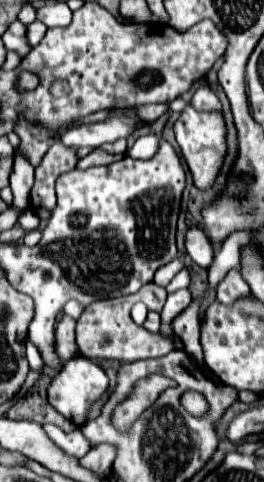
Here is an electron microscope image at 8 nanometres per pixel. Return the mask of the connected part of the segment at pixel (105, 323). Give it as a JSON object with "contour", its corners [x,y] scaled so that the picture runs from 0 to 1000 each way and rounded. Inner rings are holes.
{"contour":[[[553,587],[523,608],[508,612],[477,612],[477,616],[447,616],[447,620],[409,620],[409,624],[371,624],[348,629],[341,637],[318,641],[318,649],[303,654],[303,662],[288,666],[288,707],[295,720],[326,732],[333,745],[341,741],[394,741],[394,745],[439,745],[462,753],[500,753],[500,749],[530,749],[530,745],[568,745],[568,741],[614,741],[636,737],[644,728],[659,728],[659,697],[617,697],[602,691],[572,691],[523,678],[500,658],[492,658],[492,641],[508,629],[538,624],[561,641],[598,645],[621,637],[629,624],[629,600],[598,595],[591,587]],[[394,703],[409,703],[409,712],[394,712]]]}

